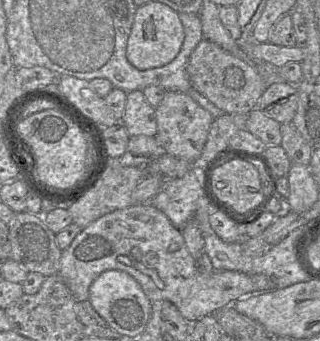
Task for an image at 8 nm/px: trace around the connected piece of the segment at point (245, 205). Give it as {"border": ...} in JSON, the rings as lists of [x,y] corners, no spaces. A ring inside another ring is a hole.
{"border":[[[234,159],[217,167],[211,183],[215,195],[237,212],[253,208],[265,195],[258,166],[247,160]]]}

